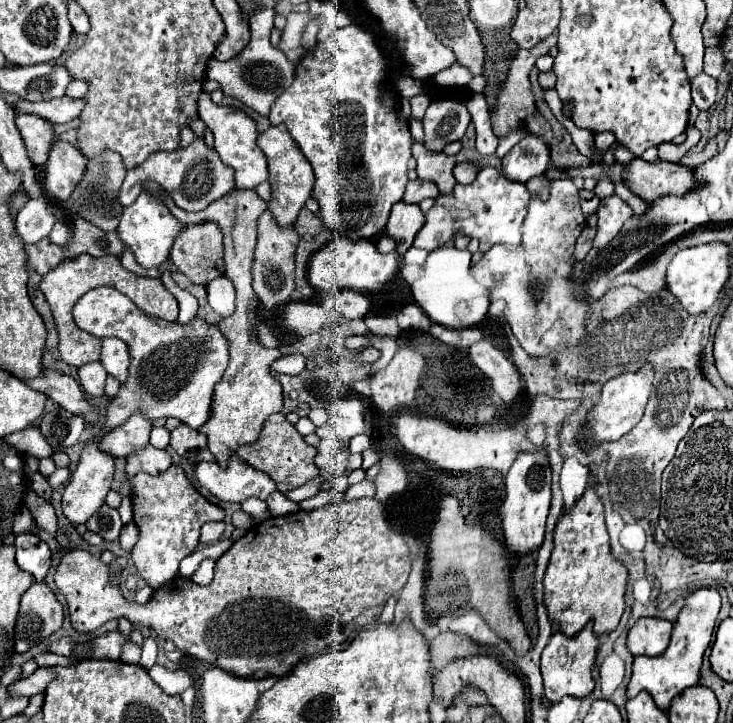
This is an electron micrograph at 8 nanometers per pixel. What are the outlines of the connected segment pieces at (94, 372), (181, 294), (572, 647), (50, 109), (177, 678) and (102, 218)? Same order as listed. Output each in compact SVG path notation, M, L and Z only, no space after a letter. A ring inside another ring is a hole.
M99 361L79 367L79 385L83 387L83 391L89 397L101 397L103 395L105 377L107 377L107 371L103 369L103 365Z
M165 273L163 277L163 283L165 283L165 287L177 297L177 301L179 301L179 323L187 323L187 321L191 321L195 315L197 315L197 299L191 295L191 293L187 293L187 291L183 291L183 289L179 289L175 283L173 283L173 279L171 279L171 275L169 273Z
M593 621L583 627L573 637L567 637L563 631L557 631L551 635L549 643L545 645L541 653L541 675L543 675L543 687L545 687L545 697L549 703L561 701L561 697L571 695L571 697L585 697L587 693L593 691L595 681L593 681L593 667L597 659L597 633L593 631Z
M61 97L41 103L29 103L25 99L19 99L15 105L17 111L39 115L51 123L69 123L73 119L79 119L83 107L85 107L83 99L73 99L73 97Z
M153 665L153 667L149 669L149 675L151 675L151 679L153 679L165 693L169 693L169 695L179 695L179 693L183 693L187 687L191 687L191 677L189 677L183 669L179 669L179 671L169 671L169 669L161 667L161 665Z
M103 151L103 155L87 159L87 171L79 181L79 187L75 187L71 199L67 201L65 211L69 211L71 215L83 215L83 219L91 219L91 223L95 223L103 231L115 231L123 213L123 205L119 203L119 189L125 173L127 169L123 167L121 155L115 155L115 151Z

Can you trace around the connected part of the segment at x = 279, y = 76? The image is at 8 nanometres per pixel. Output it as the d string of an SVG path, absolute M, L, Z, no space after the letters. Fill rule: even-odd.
M263 9L263 11L255 13L249 19L249 23L253 23L253 33L251 33L249 45L229 61L211 59L209 65L207 65L207 79L217 81L225 95L237 97L247 107L255 109L259 115L265 115L265 117L269 115L269 109L271 109L273 101L295 79L295 63L289 63L289 59L283 55L283 51L271 47L271 43L269 43L269 35L273 31L273 19L275 19L273 9Z

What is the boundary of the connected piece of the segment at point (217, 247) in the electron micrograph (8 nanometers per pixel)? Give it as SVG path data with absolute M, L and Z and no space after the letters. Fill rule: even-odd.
M217 223L191 225L175 241L171 261L193 285L207 287L223 271L223 233Z

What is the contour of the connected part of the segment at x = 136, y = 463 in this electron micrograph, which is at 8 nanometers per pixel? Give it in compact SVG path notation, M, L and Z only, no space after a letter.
M147 445L145 449L137 451L133 457L127 459L127 475L129 479L135 477L137 473L147 473L147 475L159 475L171 467L171 457L163 449L155 449Z

